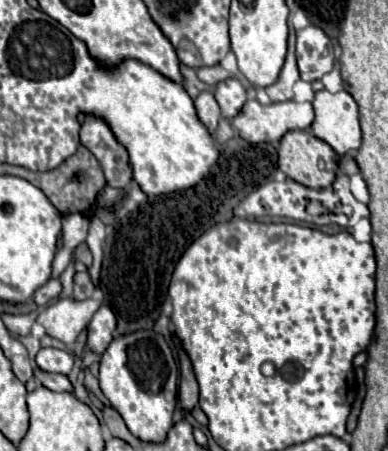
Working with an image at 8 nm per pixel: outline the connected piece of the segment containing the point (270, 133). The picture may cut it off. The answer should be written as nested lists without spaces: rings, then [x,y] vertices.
[[[247,100],[243,112],[231,120],[231,124],[237,128],[239,136],[251,144],[259,144],[259,142],[273,142],[279,144],[279,140],[285,136],[285,132],[289,130],[309,130],[309,126],[313,124],[315,114],[313,114],[313,104],[311,102],[275,102],[275,104],[267,104],[261,106],[257,100]]]

